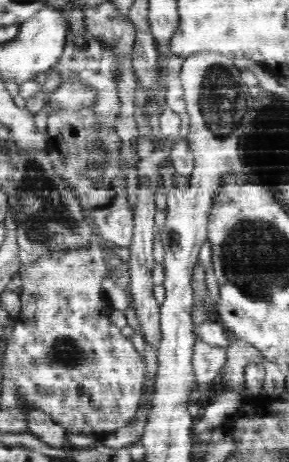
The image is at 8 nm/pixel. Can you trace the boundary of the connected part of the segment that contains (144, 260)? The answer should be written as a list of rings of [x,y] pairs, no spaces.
[[[139,180],[137,190],[137,203],[134,210],[134,234],[133,242],[128,246],[131,251],[131,260],[129,260],[129,275],[130,287],[128,292],[134,300],[134,310],[136,312],[139,326],[141,326],[141,333],[143,339],[147,344],[151,344],[155,350],[159,348],[161,341],[160,334],[160,304],[156,301],[154,296],[153,280],[151,279],[153,268],[156,265],[153,257],[153,242],[155,233],[155,214],[156,204],[154,194],[151,189],[144,185],[144,180]]]

